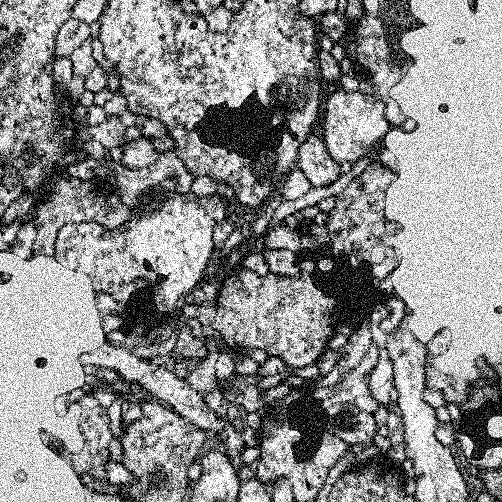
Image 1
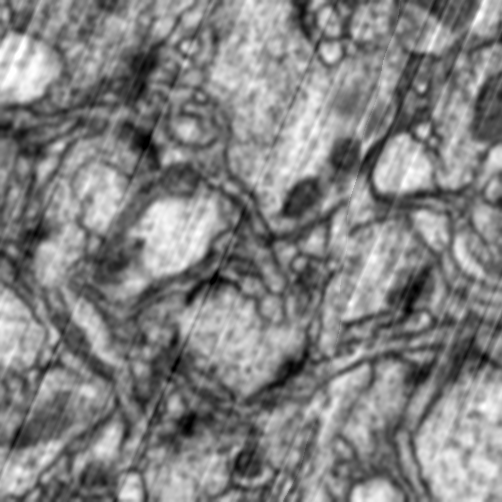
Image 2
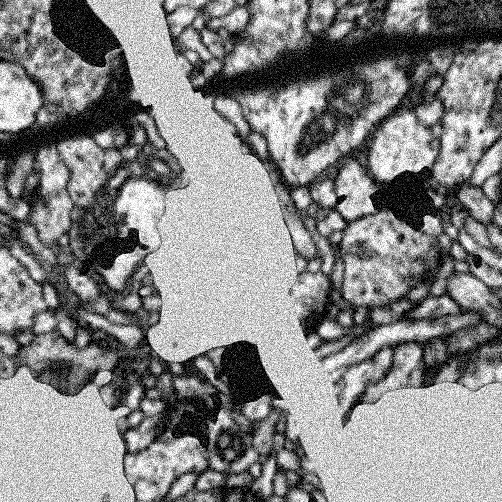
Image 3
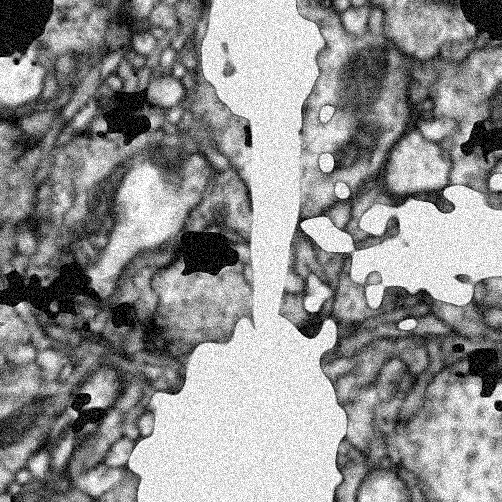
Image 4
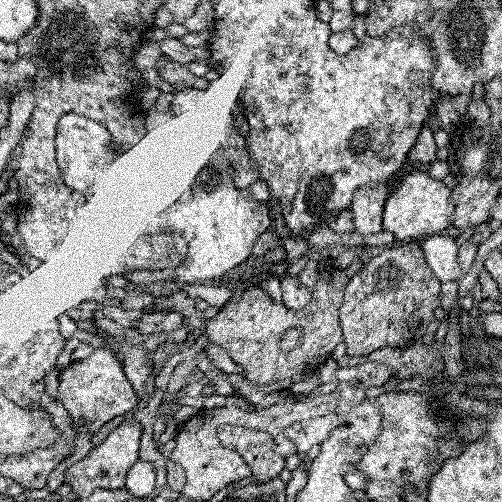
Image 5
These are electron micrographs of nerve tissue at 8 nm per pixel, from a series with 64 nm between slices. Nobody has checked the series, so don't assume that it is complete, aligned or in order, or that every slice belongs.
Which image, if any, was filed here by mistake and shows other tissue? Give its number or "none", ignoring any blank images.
none

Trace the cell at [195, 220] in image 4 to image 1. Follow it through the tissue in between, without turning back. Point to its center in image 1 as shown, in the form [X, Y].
[221, 234]

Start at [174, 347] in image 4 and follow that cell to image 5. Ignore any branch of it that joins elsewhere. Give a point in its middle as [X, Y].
[252, 328]

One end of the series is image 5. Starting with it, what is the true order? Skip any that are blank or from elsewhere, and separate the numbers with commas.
5, 1, 2, 3, 4

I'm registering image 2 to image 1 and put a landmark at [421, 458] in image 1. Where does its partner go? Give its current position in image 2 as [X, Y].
[306, 496]

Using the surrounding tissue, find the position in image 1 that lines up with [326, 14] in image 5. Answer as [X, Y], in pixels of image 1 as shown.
[192, 4]

